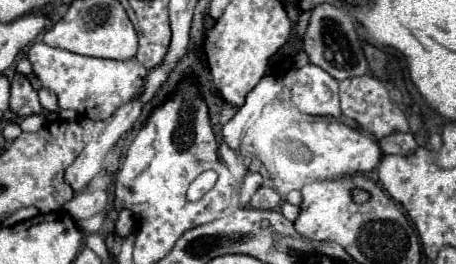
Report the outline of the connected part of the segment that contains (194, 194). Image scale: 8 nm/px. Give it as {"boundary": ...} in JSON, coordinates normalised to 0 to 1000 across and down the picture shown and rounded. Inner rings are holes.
{"boundary":[[[447,644],[443,659],[434,659],[434,667],[417,689],[417,705],[412,705],[412,720],[408,720],[408,758],[412,758],[412,765],[434,765],[434,758],[443,758],[443,750],[474,705],[478,682],[482,682],[482,652]]]}

